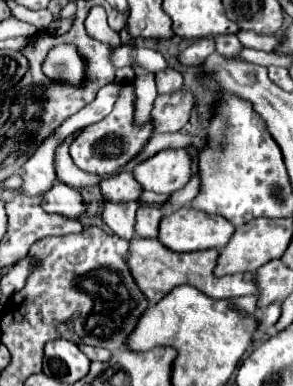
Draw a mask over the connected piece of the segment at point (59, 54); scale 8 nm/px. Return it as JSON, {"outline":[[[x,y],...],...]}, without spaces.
{"outline":[[[60,43],[48,51],[42,63],[42,73],[50,81],[62,81],[70,87],[80,89],[86,81],[86,67],[88,63],[72,43]]]}

